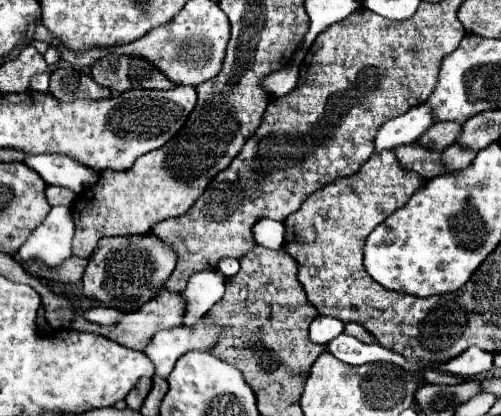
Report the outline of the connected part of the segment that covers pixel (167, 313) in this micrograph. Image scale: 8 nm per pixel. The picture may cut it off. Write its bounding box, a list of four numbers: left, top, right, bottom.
[71,292,185,350]

